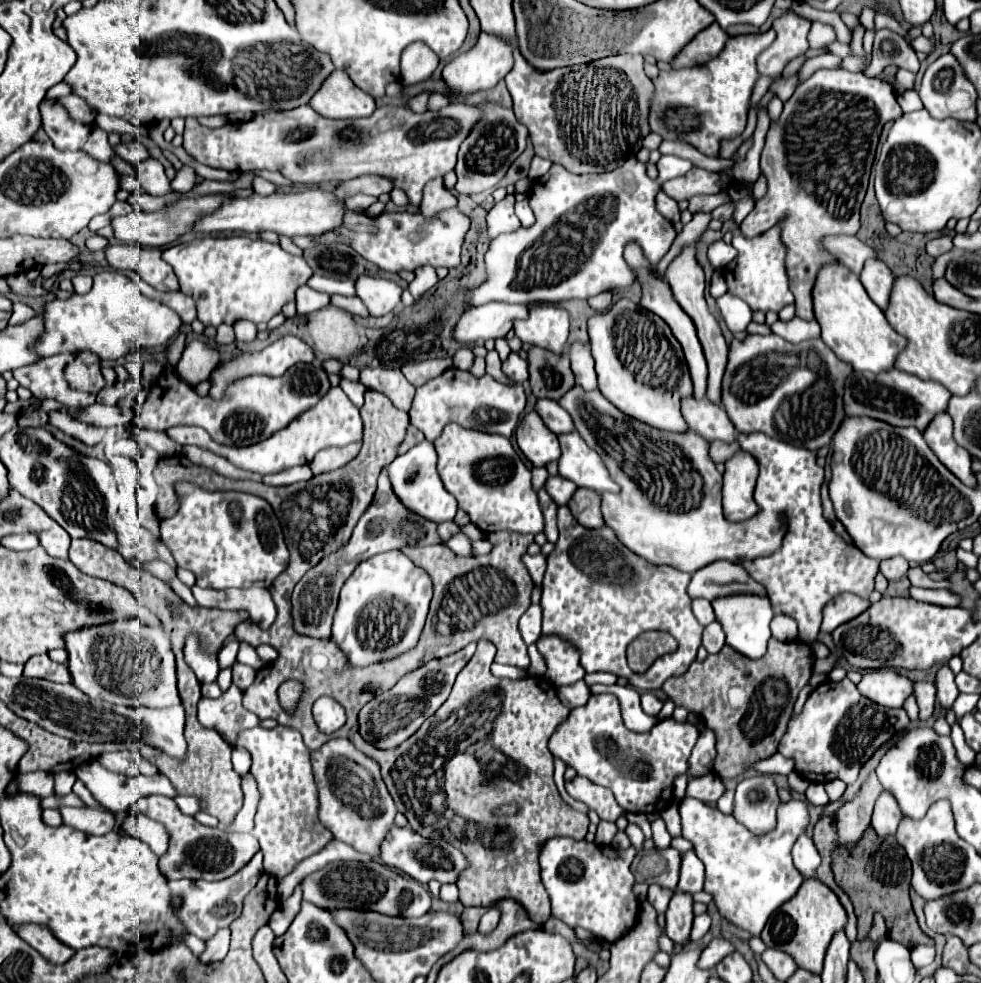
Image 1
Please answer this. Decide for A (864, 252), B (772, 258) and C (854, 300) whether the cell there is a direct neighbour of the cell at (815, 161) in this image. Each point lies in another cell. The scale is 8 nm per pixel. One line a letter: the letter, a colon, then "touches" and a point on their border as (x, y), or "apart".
A: touches (830, 250)
B: touches (785, 255)
C: touches (814, 284)

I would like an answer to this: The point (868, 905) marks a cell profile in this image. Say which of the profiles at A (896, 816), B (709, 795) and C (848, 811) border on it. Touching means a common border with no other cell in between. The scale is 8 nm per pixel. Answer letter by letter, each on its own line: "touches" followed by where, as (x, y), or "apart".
A: touches (880, 835)
B: apart
C: touches (839, 885)

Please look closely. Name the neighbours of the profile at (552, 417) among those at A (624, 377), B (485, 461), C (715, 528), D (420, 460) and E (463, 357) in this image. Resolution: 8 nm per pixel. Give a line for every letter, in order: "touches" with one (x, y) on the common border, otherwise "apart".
A: apart
B: apart
C: touches (569, 414)
D: apart
E: apart

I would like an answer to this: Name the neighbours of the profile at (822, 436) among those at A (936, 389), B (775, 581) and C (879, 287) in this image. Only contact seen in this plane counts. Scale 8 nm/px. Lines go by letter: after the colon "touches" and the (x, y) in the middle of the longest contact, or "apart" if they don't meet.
A: touches (844, 393)
B: touches (778, 439)
C: apart

